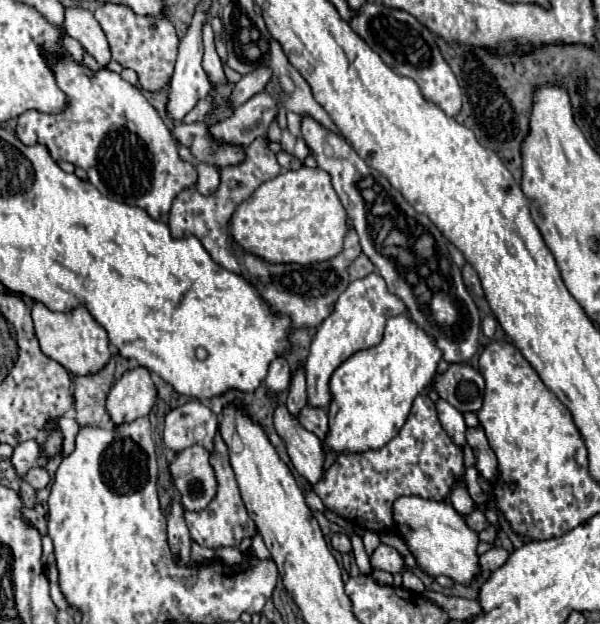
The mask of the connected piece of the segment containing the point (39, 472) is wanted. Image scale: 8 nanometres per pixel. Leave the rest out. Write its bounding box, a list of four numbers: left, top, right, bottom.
[26,465,50,489]

